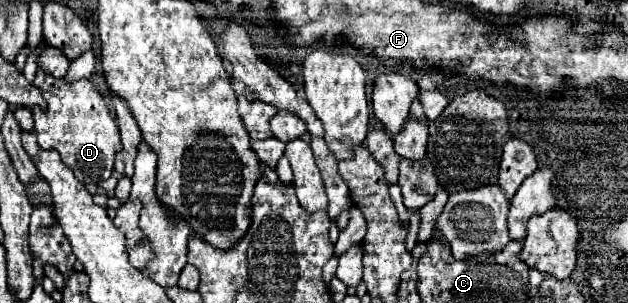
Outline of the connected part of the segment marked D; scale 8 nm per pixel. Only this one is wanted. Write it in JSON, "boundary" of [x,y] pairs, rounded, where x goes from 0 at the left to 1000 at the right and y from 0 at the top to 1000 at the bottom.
{"boundary":[[[59,231],[53,277],[65,297],[75,337],[72,370],[53,363],[59,475],[68,495],[91,495],[97,528],[119,568],[126,601],[158,607],[170,594],[180,574],[180,535],[183,508],[193,502],[193,469],[186,403],[177,383],[164,317],[139,257],[110,277],[100,257],[75,257],[68,231]]]}

